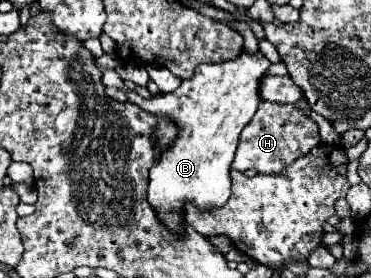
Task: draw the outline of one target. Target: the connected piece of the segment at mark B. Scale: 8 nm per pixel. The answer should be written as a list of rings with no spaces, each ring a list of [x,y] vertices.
[[[241,52],[241,56],[237,56],[233,60],[227,60],[227,62],[197,66],[195,76],[189,78],[189,80],[183,80],[177,90],[151,99],[144,99],[134,91],[129,90],[125,86],[123,78],[115,70],[105,70],[103,72],[101,80],[103,80],[105,88],[115,87],[123,90],[129,102],[155,114],[157,118],[163,118],[163,120],[169,120],[169,122],[177,124],[177,128],[179,128],[179,134],[173,140],[173,146],[169,146],[165,152],[161,152],[159,158],[155,160],[155,164],[149,168],[149,188],[147,188],[147,200],[155,208],[157,218],[177,238],[185,238],[185,226],[183,226],[185,204],[193,202],[199,212],[207,212],[207,210],[219,208],[221,204],[225,204],[229,200],[229,196],[231,196],[229,170],[231,170],[231,162],[233,162],[233,156],[235,156],[235,150],[237,150],[239,134],[249,124],[249,120],[253,118],[253,114],[257,110],[257,104],[261,102],[259,94],[257,94],[259,78],[265,76],[269,64],[271,62],[261,52],[255,52],[255,54]]]

